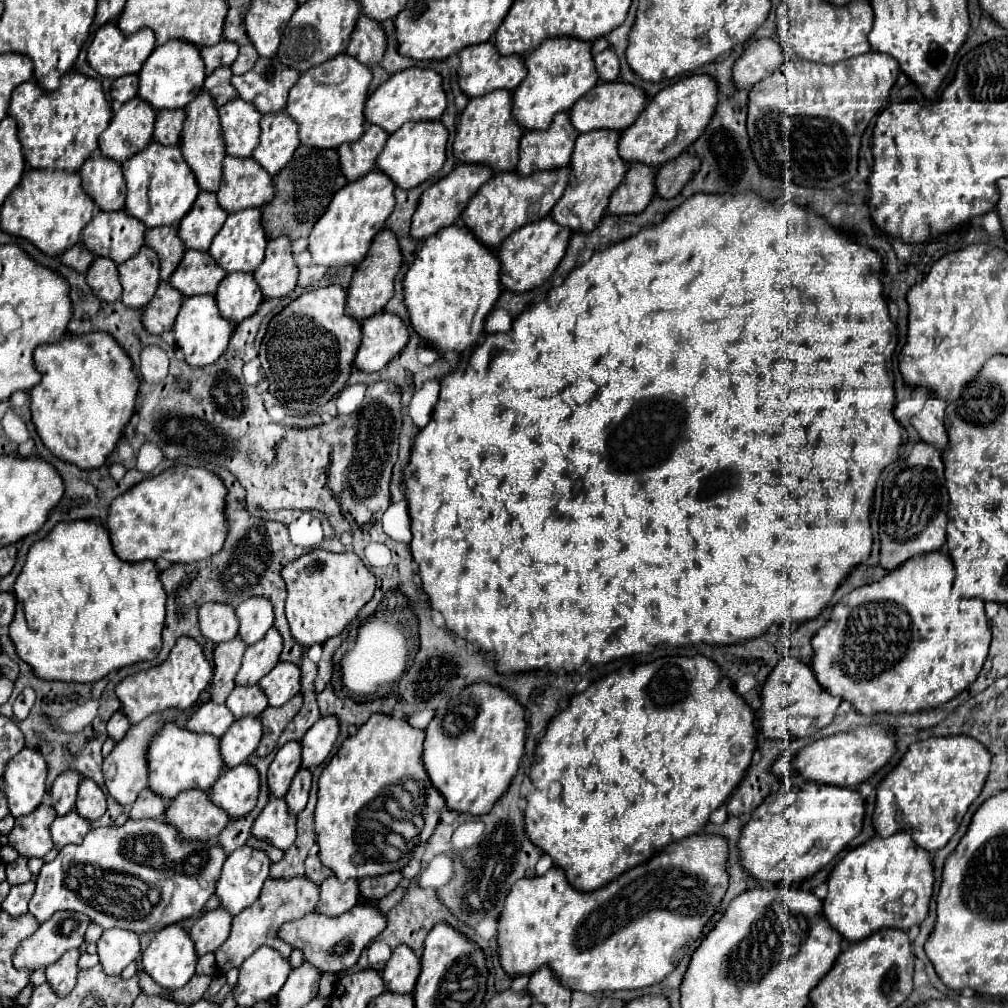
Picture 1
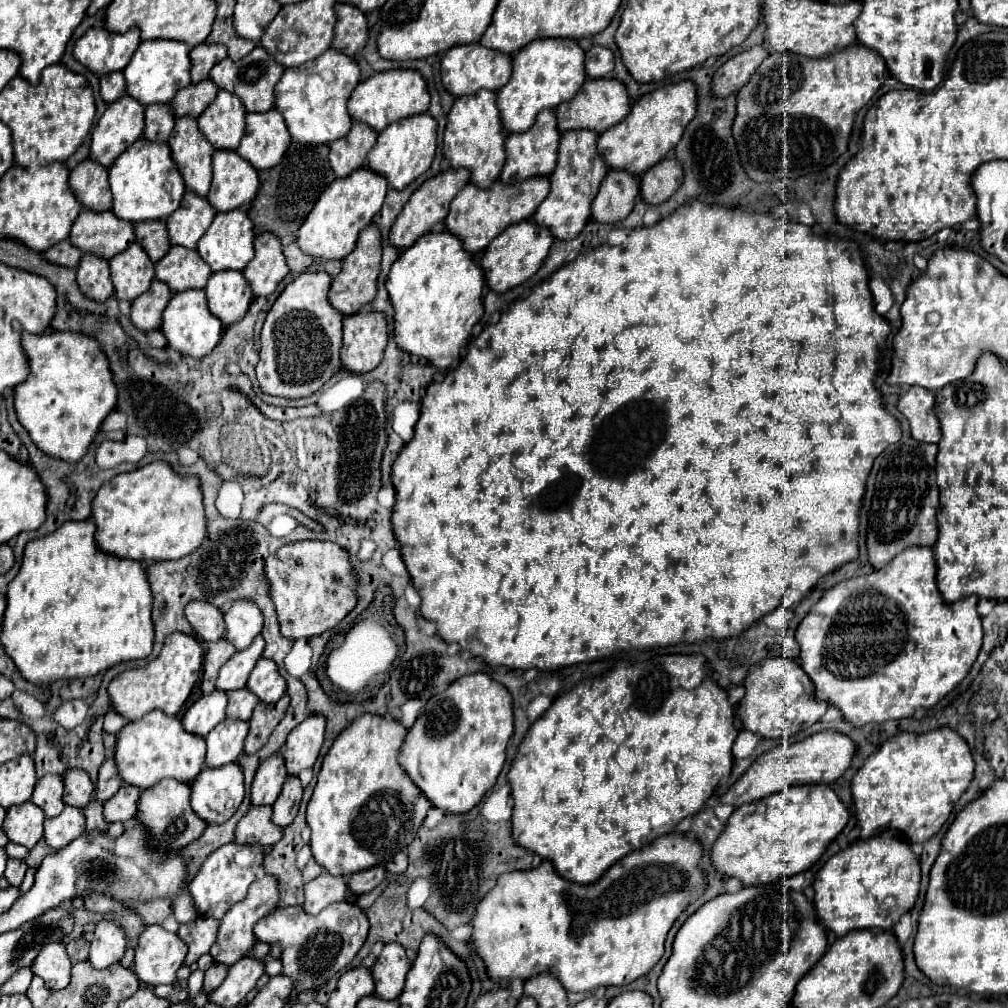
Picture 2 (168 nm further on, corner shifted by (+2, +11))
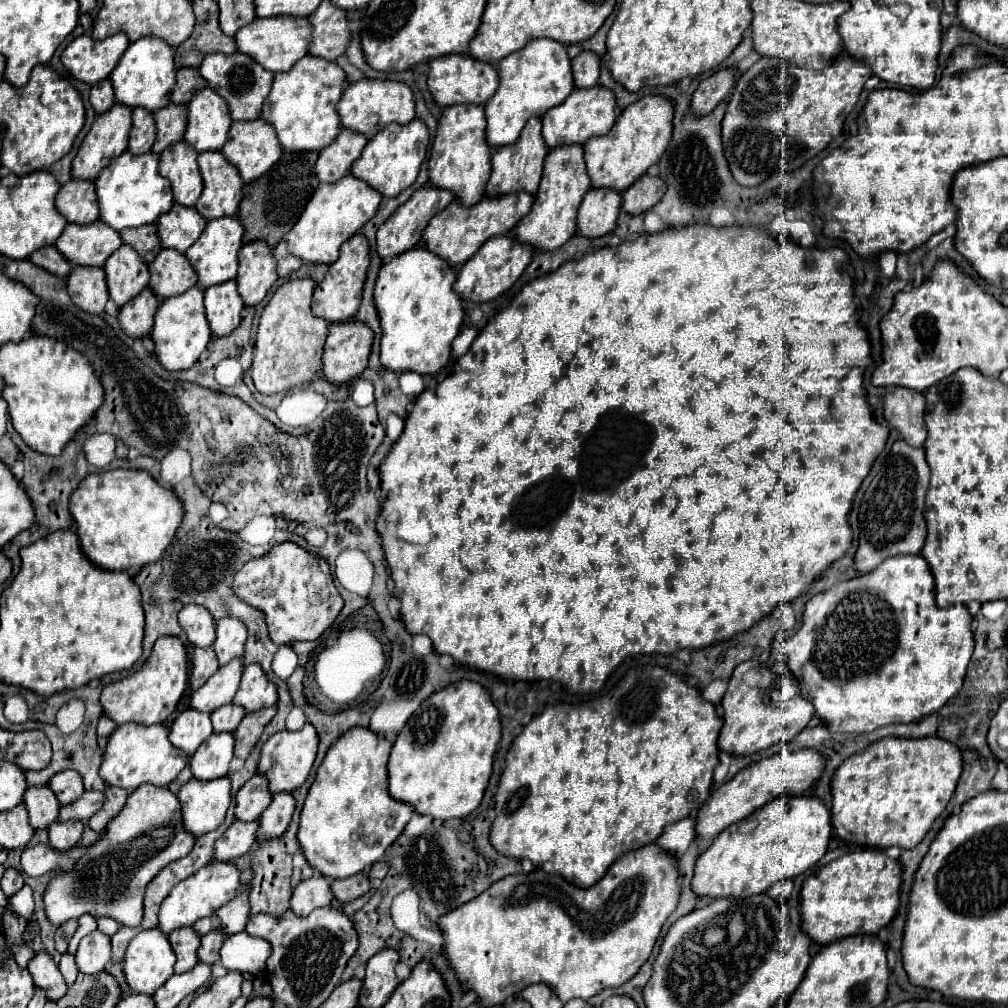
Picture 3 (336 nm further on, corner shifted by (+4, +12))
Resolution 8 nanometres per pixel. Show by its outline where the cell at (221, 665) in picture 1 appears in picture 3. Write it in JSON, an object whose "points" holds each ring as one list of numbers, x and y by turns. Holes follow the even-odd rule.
{"points":[[211,647,193,649,193,653,191,653,191,673,189,673,191,687,199,689,217,669,219,669,219,661,217,661,215,651]]}

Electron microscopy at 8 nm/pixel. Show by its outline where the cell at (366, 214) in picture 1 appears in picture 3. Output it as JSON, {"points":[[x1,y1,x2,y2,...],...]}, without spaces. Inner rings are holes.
{"points":[[351,173,337,183,321,183,319,189,315,189,315,197,311,197,307,209,285,237,289,251,301,261,335,263,339,257,339,247,363,229,363,225,375,215,379,203,381,193]]}

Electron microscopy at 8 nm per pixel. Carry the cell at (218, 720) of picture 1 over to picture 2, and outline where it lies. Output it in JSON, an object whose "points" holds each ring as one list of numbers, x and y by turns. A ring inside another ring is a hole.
{"points":[[215,690,209,696,201,696,183,714,181,718,183,728,189,734,207,736,219,722,225,720,225,702,227,702,227,694,221,694,219,690]]}

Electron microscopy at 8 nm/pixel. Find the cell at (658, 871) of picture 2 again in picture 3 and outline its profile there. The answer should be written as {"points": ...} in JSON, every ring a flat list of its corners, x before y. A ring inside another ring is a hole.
{"points":[[657,843,647,845,643,849,625,853,623,857,619,857,619,861,615,861,611,865,611,869,605,873,605,877,595,883,591,889,579,889,575,885,571,885,567,879,559,877,559,875,549,875,541,869,535,869,531,873,519,873,519,875,507,875,501,881,497,881,495,885,491,885,491,889,483,891,479,897,475,897,473,901,469,901,467,905,461,905,461,909,455,909,455,913,447,913,445,917,441,917,439,927,443,929,445,935,445,955,449,957,455,973,459,975,461,983,467,983,469,989,473,989,479,995,481,1005,485,1007,493,1007,493,1005,501,1005,505,1003,509,997,521,993,527,985,535,985,535,983,547,983,555,989,555,993,559,995,559,999,563,1003,567,1003,569,999,591,999,595,993,607,989,607,987,619,987,625,981,629,981,631,977,635,977,639,973,639,969,643,967,643,963,647,963,647,959,653,953,653,947,659,939,661,927,667,921,667,917,675,911,677,903,681,897,681,885,679,885,679,865,675,855,663,851]]}

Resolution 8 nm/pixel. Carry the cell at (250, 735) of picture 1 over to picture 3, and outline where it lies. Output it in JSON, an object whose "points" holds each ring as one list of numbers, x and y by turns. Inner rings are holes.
{"points":[[213,733,191,757,189,765,195,779,219,779,229,773,229,761,235,749,233,733]]}

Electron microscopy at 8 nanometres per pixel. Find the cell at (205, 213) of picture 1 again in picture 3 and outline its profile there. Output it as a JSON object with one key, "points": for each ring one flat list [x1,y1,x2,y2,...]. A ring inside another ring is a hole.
{"points":[[175,203,171,211,159,217,157,233,163,247,171,247,179,253,185,253,199,239,205,225,207,221,199,217,199,211,195,207,183,207]]}

